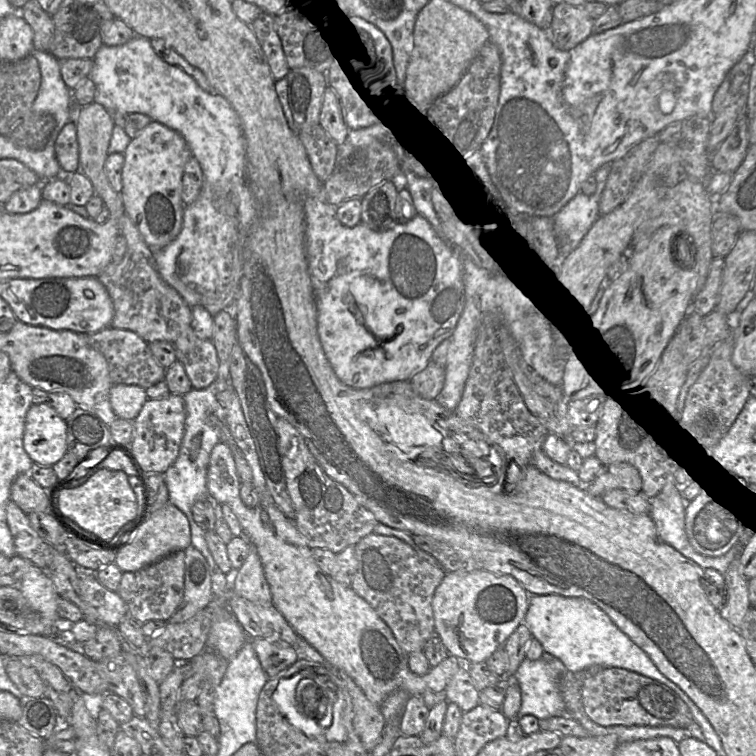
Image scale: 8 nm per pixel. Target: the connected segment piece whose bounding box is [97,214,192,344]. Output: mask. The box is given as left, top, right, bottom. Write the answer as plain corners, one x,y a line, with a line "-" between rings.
127,214
119,220
120,234
126,240
126,252
120,263
110,264
102,271
98,280
105,286
114,308
109,327
136,333
148,344
155,341
173,343
191,326
191,307
173,287
159,275
150,248

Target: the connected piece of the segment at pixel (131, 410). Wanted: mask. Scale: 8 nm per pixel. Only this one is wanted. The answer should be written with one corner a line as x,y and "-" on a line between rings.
113,385
109,392
112,410
118,418
133,421
147,401
144,388
138,385

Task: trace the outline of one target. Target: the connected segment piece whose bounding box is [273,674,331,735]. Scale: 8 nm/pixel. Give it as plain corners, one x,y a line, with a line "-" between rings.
294,674
290,678
281,681
275,692
273,693
273,701
275,702
277,709
279,712
288,720
288,722
302,731
304,734
310,733
312,735
324,735
325,732
327,732
327,728
323,728
319,722
316,720
316,718
311,718
307,715
305,715
303,712
301,712
298,708
298,704
296,701
296,688
297,685
302,681
302,679
311,679
315,681
315,683
320,687
324,689
329,689
325,684
320,685
313,677
306,676
301,677
300,675

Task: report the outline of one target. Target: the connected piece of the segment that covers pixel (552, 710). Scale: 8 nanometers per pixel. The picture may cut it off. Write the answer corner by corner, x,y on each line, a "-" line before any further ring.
549,656
549,658
538,660
526,658
512,678
512,681
519,685
522,694
522,704
518,717
533,715
539,721
551,717
568,717
566,705
561,694
561,683
567,672
569,671
564,664
556,657

